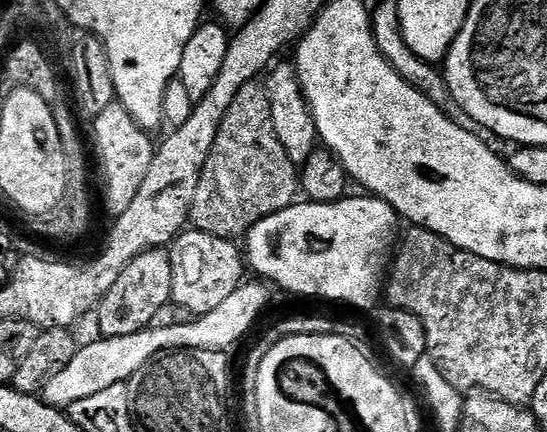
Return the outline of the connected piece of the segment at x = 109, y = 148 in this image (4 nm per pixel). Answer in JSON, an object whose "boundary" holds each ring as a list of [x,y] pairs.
{"boundary":[[[119,101],[111,102],[103,113],[92,120],[93,143],[97,146],[97,155],[101,158],[101,167],[105,170],[105,207],[110,216],[116,217],[135,201],[135,193],[139,193],[139,185],[143,185],[143,177],[147,177],[147,169],[151,169],[155,143],[152,143],[150,132],[133,120],[131,113]]]}

